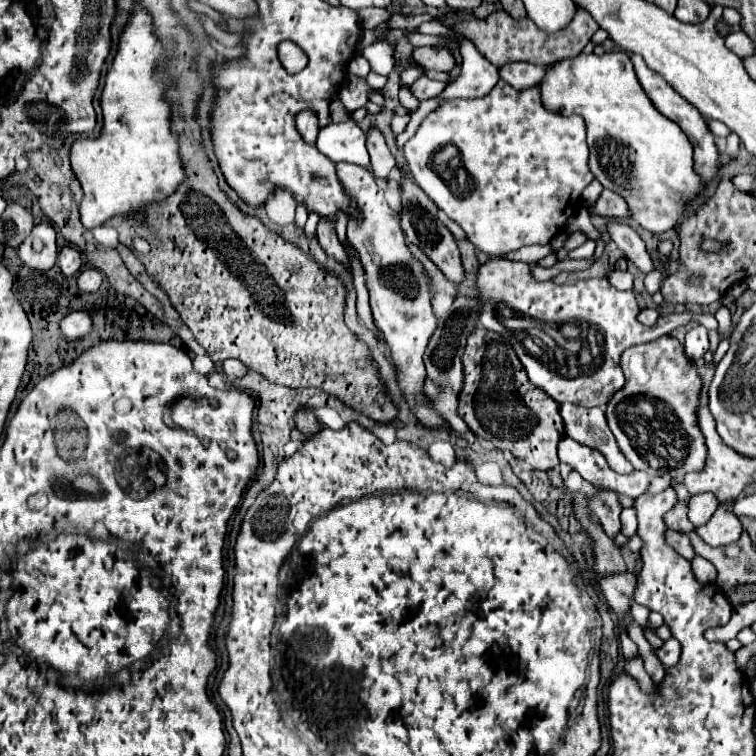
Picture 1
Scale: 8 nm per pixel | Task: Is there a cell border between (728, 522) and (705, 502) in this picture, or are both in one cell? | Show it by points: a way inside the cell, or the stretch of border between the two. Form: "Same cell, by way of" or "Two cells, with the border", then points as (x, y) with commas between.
Two cells, with the border (696, 528), (705, 525), (709, 520), (711, 520), (712, 515), (714, 515), (714, 513), (716, 512), (719, 503)

